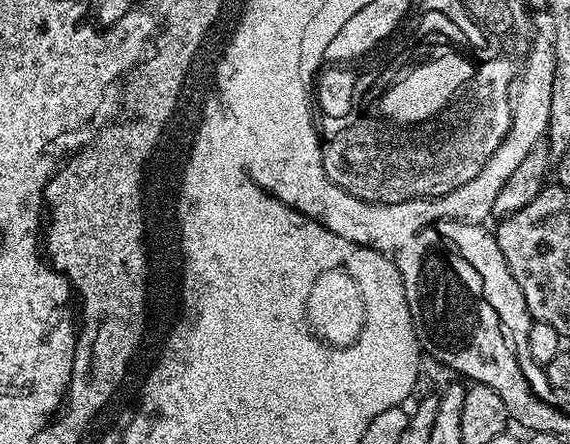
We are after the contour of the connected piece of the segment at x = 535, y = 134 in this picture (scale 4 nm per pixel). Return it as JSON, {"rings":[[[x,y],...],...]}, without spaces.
{"rings":[[[532,41],[523,60],[523,69],[516,74],[508,88],[509,104],[511,105],[511,127],[505,136],[505,140],[501,140],[501,144],[497,144],[497,152],[493,152],[493,156],[489,156],[485,168],[481,168],[481,172],[477,172],[477,176],[473,176],[473,180],[461,184],[461,188],[453,188],[453,192],[449,192],[440,198],[427,198],[427,206],[423,206],[423,222],[427,226],[430,226],[434,221],[445,222],[448,220],[483,224],[486,223],[486,218],[492,217],[493,200],[497,200],[497,192],[501,192],[505,180],[509,180],[509,176],[513,176],[513,171],[521,164],[521,160],[525,160],[525,156],[529,156],[529,152],[536,149],[544,141],[550,124],[550,92],[553,89],[553,70],[554,48],[550,41]]]}

